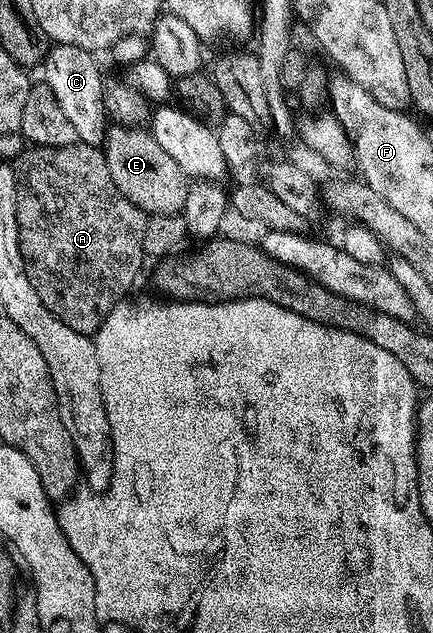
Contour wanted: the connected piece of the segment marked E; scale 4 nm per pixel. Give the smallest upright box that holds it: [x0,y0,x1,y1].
[104,124,190,215]

